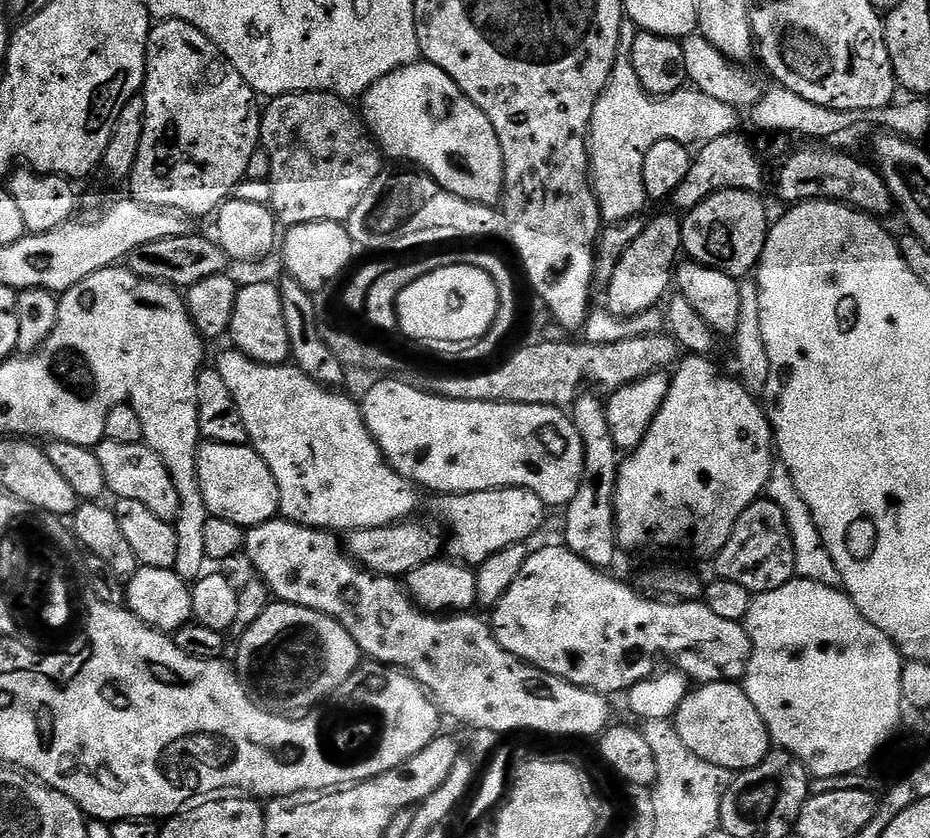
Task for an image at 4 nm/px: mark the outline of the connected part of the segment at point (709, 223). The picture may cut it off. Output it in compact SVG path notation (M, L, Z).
M715 192L687 213L682 220L682 248L687 259L722 270L728 276L747 277L760 263L770 227L768 212L760 199L755 192Z

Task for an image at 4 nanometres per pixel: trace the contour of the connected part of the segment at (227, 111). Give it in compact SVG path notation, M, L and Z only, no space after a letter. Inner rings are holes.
M162 20L153 23L148 35L142 95L144 98L144 129L142 130L142 142L138 146L138 158L134 162L130 177L131 199L136 200L139 204L145 204L147 208L163 208L170 212L181 213L189 218L211 217L216 209L235 193L240 181L246 177L246 166L250 166L250 154L254 154L261 147L260 118L262 108L261 105L256 105L258 97L255 90L244 81L242 74L238 74L238 70L234 70L234 66L230 66L230 62L220 53L218 46L214 46L214 42L210 42L210 38L206 38L206 34L202 34L202 30L198 30L181 20Z

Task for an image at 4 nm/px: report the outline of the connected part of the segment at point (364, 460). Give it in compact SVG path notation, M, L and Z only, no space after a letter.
M239 350L224 352L217 360L214 360L214 366L220 371L222 382L226 384L227 389L234 398L238 406L238 414L242 414L242 422L248 431L248 444L256 449L256 453L263 458L266 466L270 466L270 474L274 474L276 485L278 486L278 498L280 499L279 515L286 520L293 520L296 524L301 524L307 528L322 528L331 530L337 534L345 530L355 530L358 528L377 528L387 524L398 524L401 520L409 519L416 508L417 489L389 466L384 455L381 454L380 448L376 445L367 426L364 424L364 415L360 413L360 405L354 399L348 396L339 396L341 393L336 390L329 390L301 372L295 366L281 366L279 364L257 364Z

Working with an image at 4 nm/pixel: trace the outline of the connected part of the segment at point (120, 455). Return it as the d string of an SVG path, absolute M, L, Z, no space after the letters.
M101 440L94 449L99 465L102 466L102 474L106 478L108 492L116 500L129 500L130 502L142 502L146 510L158 514L158 518L175 522L180 509L178 490L174 486L174 478L170 478L170 470L154 454L154 450L147 444L135 444L125 446L122 442L110 442Z

